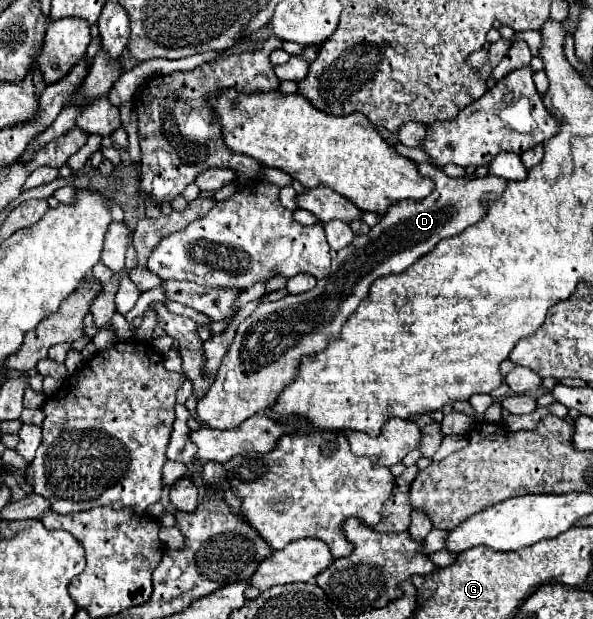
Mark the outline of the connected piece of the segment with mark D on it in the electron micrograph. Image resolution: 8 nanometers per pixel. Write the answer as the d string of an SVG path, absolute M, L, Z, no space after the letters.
M417 163L423 177L435 183L431 195L421 201L399 201L389 207L381 223L369 235L357 235L347 247L337 251L331 273L317 281L315 289L287 295L275 303L261 303L239 327L229 345L217 379L197 403L197 415L213 429L233 429L257 411L271 407L279 393L293 383L303 357L323 351L341 333L347 317L355 313L359 301L369 293L377 277L403 273L419 257L429 253L441 239L459 235L485 215L485 195L501 193L505 179L487 175L483 179L451 179L431 163Z

